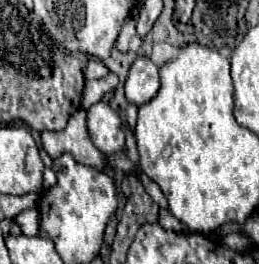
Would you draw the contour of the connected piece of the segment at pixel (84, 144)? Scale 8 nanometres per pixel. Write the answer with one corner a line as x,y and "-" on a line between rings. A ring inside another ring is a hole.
79,108
69,118
65,130
43,132
41,134
41,146
53,160
59,158
61,154
69,152
69,154
73,154
75,162
81,162
85,166
93,166
97,170
101,170
105,166
105,154
93,146
89,134
87,134
83,108

